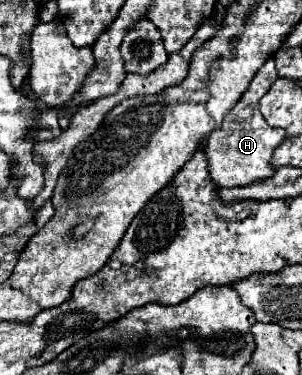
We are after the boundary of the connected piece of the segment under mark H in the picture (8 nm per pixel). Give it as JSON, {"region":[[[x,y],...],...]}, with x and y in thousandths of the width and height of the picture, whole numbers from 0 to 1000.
{"region":[[[891,155],[844,197],[831,213],[818,245],[798,256],[798,267],[778,277],[778,288],[745,309],[732,347],[705,352],[685,368],[679,389],[679,416],[692,437],[692,469],[725,501],[765,501],[765,496],[798,496],[798,491],[838,491],[838,480],[864,480],[864,469],[891,469],[891,459],[911,459],[891,448],[891,427],[944,368],[937,341],[897,341],[877,315],[858,299],[858,267],[864,256],[884,251],[884,240],[904,229],[917,213],[917,181],[904,171],[904,155]]]}

